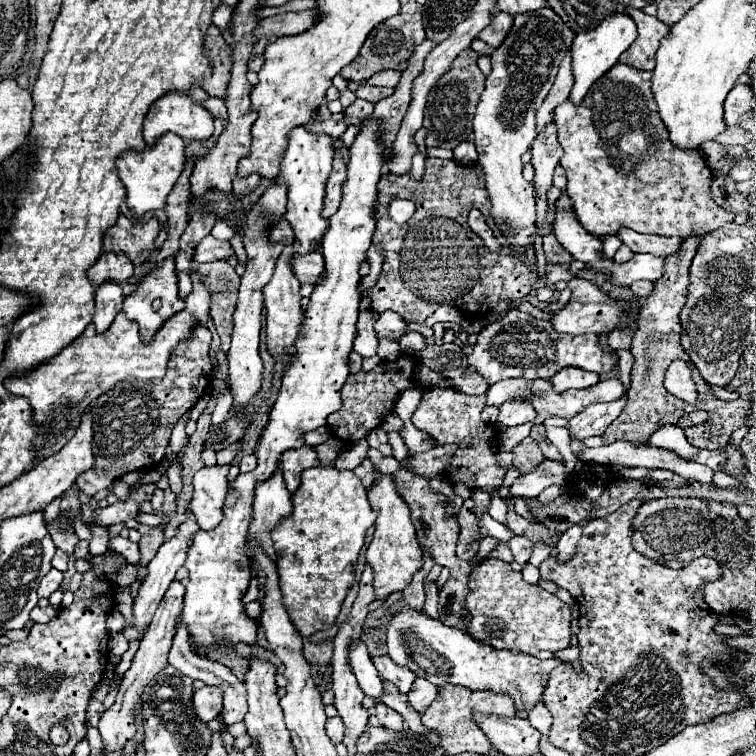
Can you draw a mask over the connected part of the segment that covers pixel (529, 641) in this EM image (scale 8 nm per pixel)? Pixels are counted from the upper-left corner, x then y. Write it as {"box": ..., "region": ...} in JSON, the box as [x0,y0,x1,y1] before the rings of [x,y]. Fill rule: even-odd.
{"box":[466,559,570,655],"region":[[[484,559],[470,573],[470,589],[472,593],[466,597],[466,609],[470,611],[468,631],[481,642],[496,649],[520,651],[526,655],[536,655],[538,651],[560,651],[570,645],[570,607],[560,601],[556,595],[540,589],[538,585],[530,585],[522,579],[522,573],[514,571],[508,563],[500,559]]]}

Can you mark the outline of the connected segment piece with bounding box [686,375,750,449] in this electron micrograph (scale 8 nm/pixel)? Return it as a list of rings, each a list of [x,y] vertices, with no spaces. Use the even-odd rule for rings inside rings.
[[[698,375],[698,407],[704,407],[708,419],[702,425],[686,427],[686,439],[698,449],[722,449],[726,447],[732,431],[742,427],[748,417],[750,401],[722,401],[712,391],[710,385]]]

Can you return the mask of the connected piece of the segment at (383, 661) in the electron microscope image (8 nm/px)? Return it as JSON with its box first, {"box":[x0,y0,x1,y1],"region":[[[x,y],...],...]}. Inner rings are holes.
{"box":[372,655,416,693],"region":[[[388,655],[372,657],[372,663],[376,665],[378,673],[380,673],[384,679],[392,681],[402,693],[408,693],[410,687],[412,687],[412,683],[416,681],[416,675],[414,675],[412,671],[408,671],[408,667],[396,665]]]}

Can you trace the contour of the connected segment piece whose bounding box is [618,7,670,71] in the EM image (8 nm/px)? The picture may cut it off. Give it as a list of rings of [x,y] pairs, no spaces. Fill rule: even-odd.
[[[626,7],[626,13],[632,17],[632,21],[638,27],[638,37],[636,41],[620,55],[618,63],[630,65],[634,69],[642,71],[652,71],[654,69],[654,53],[660,45],[660,39],[664,39],[670,31],[668,25],[664,25],[660,19],[648,17],[640,9]]]

